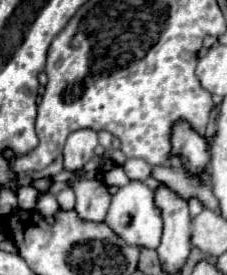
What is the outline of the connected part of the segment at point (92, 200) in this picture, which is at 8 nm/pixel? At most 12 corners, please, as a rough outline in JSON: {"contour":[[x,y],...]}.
{"contour":[[97,180],[75,182],[77,216],[103,222],[111,196]]}

